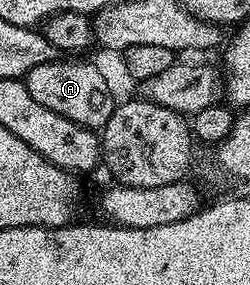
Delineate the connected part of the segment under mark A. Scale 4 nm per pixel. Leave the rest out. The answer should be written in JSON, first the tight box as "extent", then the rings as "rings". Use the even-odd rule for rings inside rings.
{"extent":[24,57,118,129],"rings":[[[57,57],[51,63],[34,65],[34,69],[30,69],[24,76],[24,84],[26,89],[30,89],[30,97],[46,105],[46,109],[54,109],[54,113],[83,127],[103,129],[106,121],[110,121],[118,99],[112,96],[112,87],[107,77],[94,64],[79,63],[76,59],[79,58]]]}

